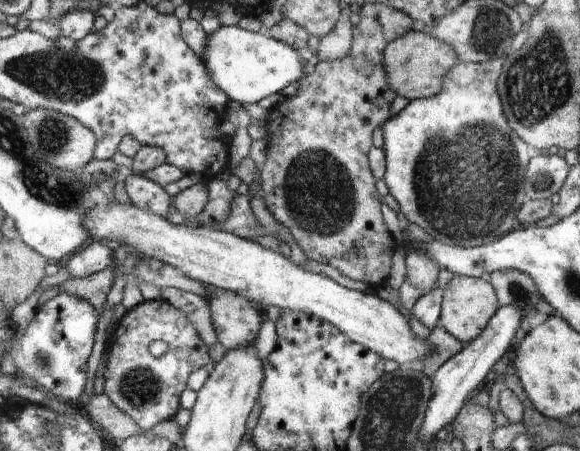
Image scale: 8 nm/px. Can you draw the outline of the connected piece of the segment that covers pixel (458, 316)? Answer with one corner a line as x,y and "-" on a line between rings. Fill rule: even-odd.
454,275
449,284
442,290
441,326
458,341
466,344
475,340
495,316
499,303
495,298
494,286
483,277
473,278

